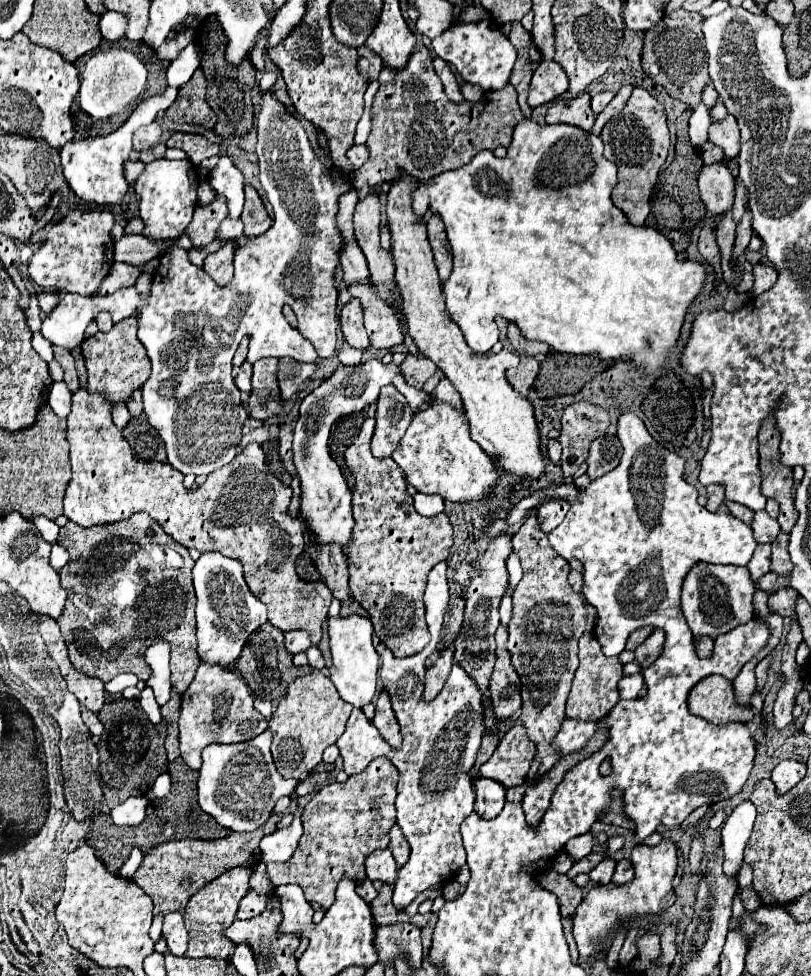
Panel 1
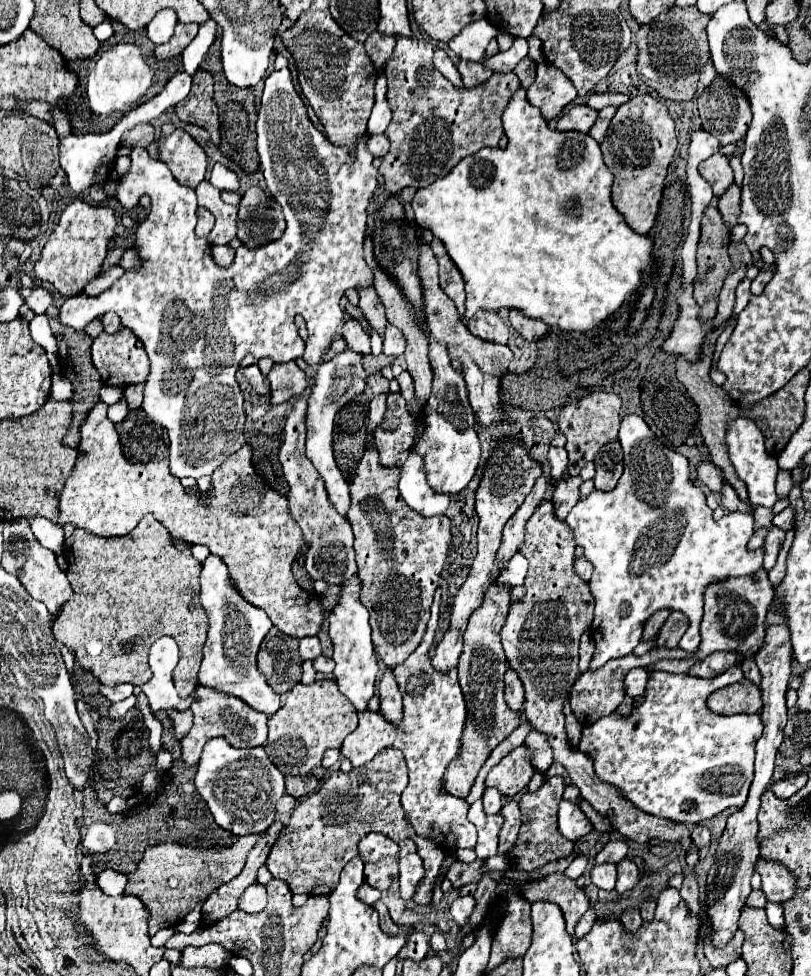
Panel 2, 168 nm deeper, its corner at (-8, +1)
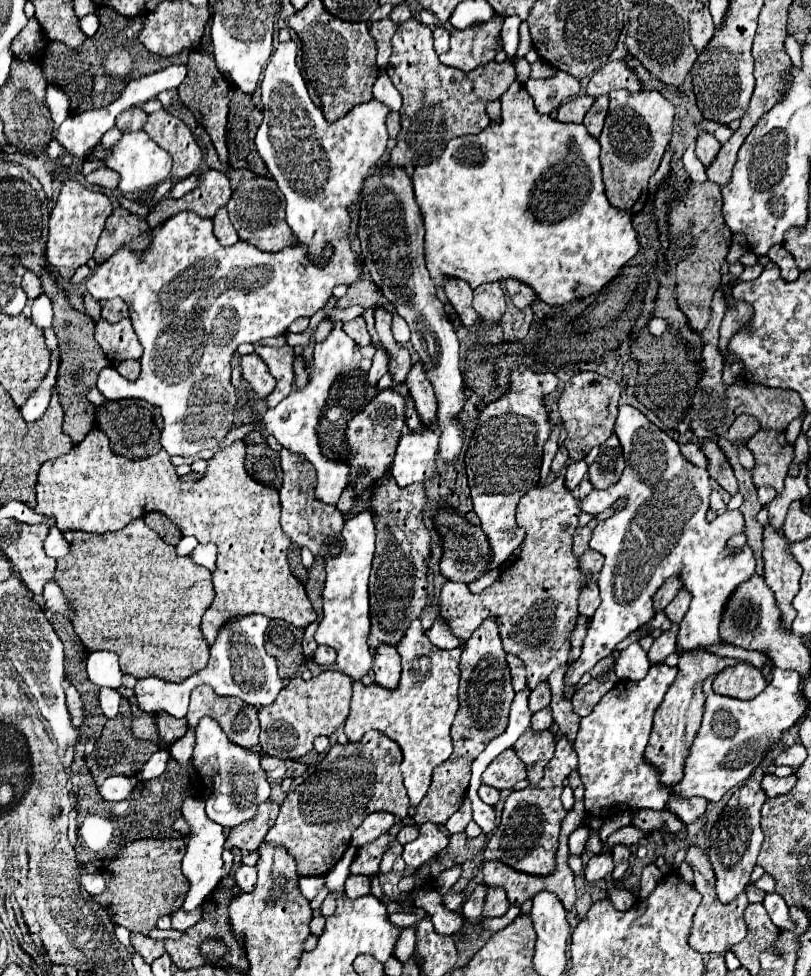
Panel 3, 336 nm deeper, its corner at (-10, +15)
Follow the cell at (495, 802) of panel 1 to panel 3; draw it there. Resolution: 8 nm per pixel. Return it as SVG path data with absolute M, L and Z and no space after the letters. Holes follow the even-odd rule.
M482 784L480 786L480 798L486 802L486 804L490 804L490 806L494 806L498 800L500 800L500 792L496 790L496 788L492 788L492 786L486 786L486 784Z

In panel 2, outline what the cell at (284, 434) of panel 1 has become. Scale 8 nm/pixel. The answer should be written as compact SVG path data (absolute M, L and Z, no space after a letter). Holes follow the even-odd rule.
M302 392L294 402L292 402L292 412L286 418L284 426L284 444L280 448L280 464L284 478L288 482L288 510L296 524L300 526L306 542L306 554L304 554L304 568L314 580L324 580L328 584L344 584L350 576L356 574L356 560L354 560L354 536L350 530L350 524L346 522L344 516L336 512L332 506L324 480L312 466L312 462L306 458L306 448L304 448L304 438L306 438L306 400L308 392Z

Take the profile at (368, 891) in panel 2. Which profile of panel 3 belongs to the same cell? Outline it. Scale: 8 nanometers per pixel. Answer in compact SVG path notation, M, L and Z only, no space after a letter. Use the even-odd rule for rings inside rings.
M350 874L346 880L346 896L350 898L360 898L370 894L370 876L362 874Z

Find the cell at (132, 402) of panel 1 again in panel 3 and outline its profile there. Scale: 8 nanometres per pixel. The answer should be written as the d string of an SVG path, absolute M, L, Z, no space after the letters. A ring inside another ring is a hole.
M128 360L128 362L122 362L120 366L116 366L116 370L118 370L124 378L128 378L128 380L134 382L134 380L140 376L140 362Z

